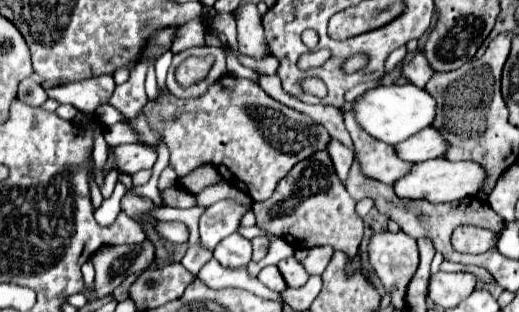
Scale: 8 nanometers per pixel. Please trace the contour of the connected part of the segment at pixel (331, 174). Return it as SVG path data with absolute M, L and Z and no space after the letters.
M319 151L319 153L311 155L309 159L303 159L301 163L297 163L279 181L275 193L267 201L253 205L253 213L257 217L257 227L261 227L273 235L279 235L293 249L311 249L311 247L319 247L319 245L331 245L333 249L339 249L345 255L353 257L353 255L357 255L357 249L359 249L359 243L363 237L363 219L357 215L355 201L347 195L345 185L335 175L335 167L333 167L327 151Z

